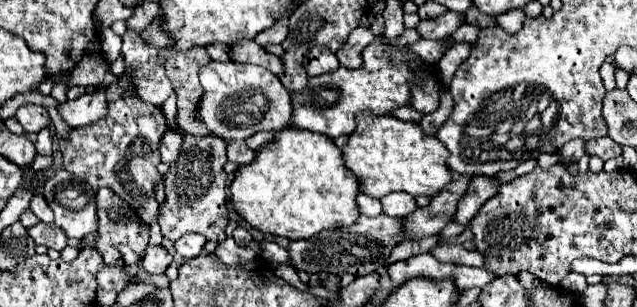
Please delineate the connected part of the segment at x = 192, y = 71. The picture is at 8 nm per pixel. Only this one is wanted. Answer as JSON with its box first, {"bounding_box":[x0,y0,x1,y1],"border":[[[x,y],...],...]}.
{"bounding_box":[158,47,210,137],"border":[[[192,47],[188,51],[176,51],[176,49],[162,49],[158,55],[160,65],[164,65],[166,69],[166,77],[170,79],[174,91],[176,91],[176,105],[178,105],[178,125],[184,133],[194,135],[194,137],[202,137],[202,135],[210,135],[208,127],[202,123],[202,119],[198,117],[198,103],[202,101],[202,85],[198,81],[198,71],[202,67],[206,67],[206,63],[210,63],[210,55],[206,51],[206,47]]]}

